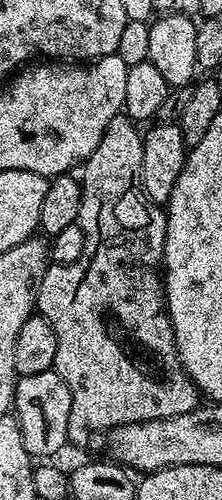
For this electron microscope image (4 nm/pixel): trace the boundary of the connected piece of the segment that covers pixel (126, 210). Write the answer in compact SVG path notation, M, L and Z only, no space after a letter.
M124 113L112 117L108 121L108 129L104 129L104 137L100 137L100 145L88 156L84 166L81 168L80 182L82 185L82 200L80 201L80 213L77 224L84 233L84 253L76 261L68 265L47 266L44 277L40 281L36 292L36 311L43 315L52 325L56 333L56 357L52 368L68 385L68 393L72 393L72 413L68 413L68 440L78 447L86 447L97 435L105 436L120 425L129 423L143 423L153 419L164 417L176 417L180 413L194 411L200 405L200 392L198 386L191 381L176 349L176 337L172 329L170 315L166 312L166 293L164 290L164 275L160 268L163 266L162 254L166 244L166 217L165 214L158 215L146 194L142 192L142 162L144 161L144 149L142 148L143 132L138 131L139 124L130 119Z

